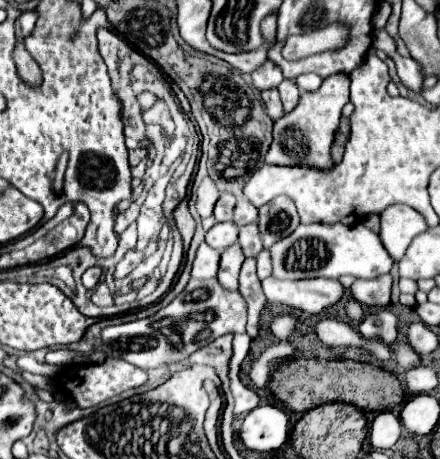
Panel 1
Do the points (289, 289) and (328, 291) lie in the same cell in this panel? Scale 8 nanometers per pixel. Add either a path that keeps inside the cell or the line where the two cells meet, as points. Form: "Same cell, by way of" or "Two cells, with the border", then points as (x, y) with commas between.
Same cell, by way of (309, 287)

